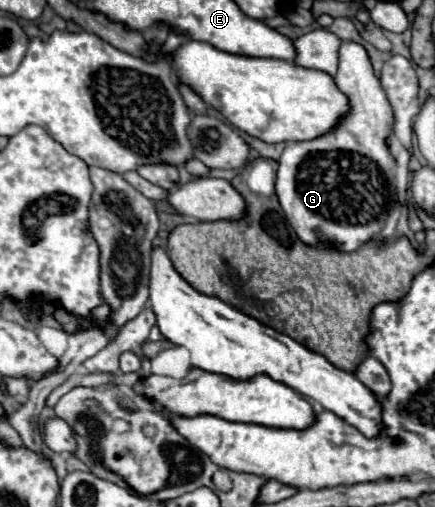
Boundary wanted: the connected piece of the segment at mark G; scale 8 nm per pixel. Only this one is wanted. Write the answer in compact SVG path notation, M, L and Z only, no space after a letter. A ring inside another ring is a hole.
M343 42L339 48L339 72L335 74L335 82L339 90L343 90L351 102L351 114L343 118L339 130L325 134L323 138L315 138L311 142L289 142L279 160L279 176L275 182L275 190L283 212L297 232L299 240L309 246L329 244L339 252L359 250L363 244L371 242L379 230L385 226L389 212L399 206L389 192L387 180L391 178L391 170L397 168L397 160L387 146L387 138L393 134L395 114L393 108L379 84L373 76L373 68L369 56L361 44Z

